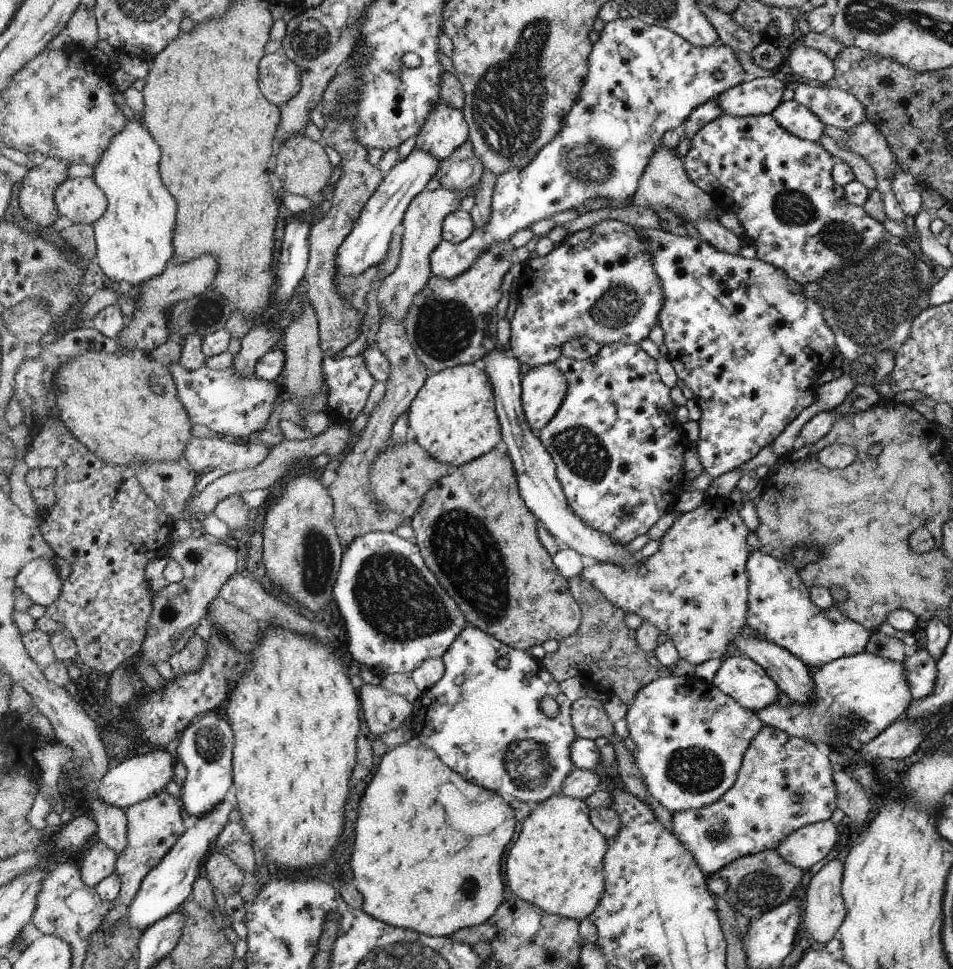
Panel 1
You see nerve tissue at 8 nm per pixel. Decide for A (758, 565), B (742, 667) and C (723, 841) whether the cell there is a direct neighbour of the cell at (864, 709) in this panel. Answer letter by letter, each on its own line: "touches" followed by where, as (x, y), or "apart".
A: touches (837, 659)
B: touches (766, 706)
C: touches (784, 730)

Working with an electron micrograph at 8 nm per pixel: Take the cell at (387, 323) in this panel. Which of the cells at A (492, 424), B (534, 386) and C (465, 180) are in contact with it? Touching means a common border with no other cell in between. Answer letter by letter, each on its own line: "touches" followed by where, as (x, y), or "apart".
A: touches (417, 392)
B: apart
C: apart

